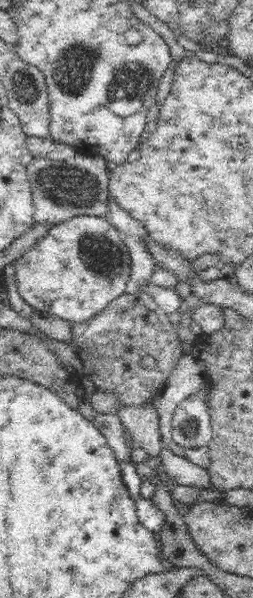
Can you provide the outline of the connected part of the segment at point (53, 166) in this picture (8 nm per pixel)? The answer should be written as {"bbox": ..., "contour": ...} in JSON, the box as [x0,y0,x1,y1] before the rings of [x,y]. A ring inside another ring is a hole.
{"bbox":[27,155,109,226],"contour":[[[76,155],[74,161],[52,161],[34,157],[27,163],[27,178],[33,195],[36,224],[56,226],[72,217],[91,215],[104,218],[108,213],[109,173],[104,157]]]}

